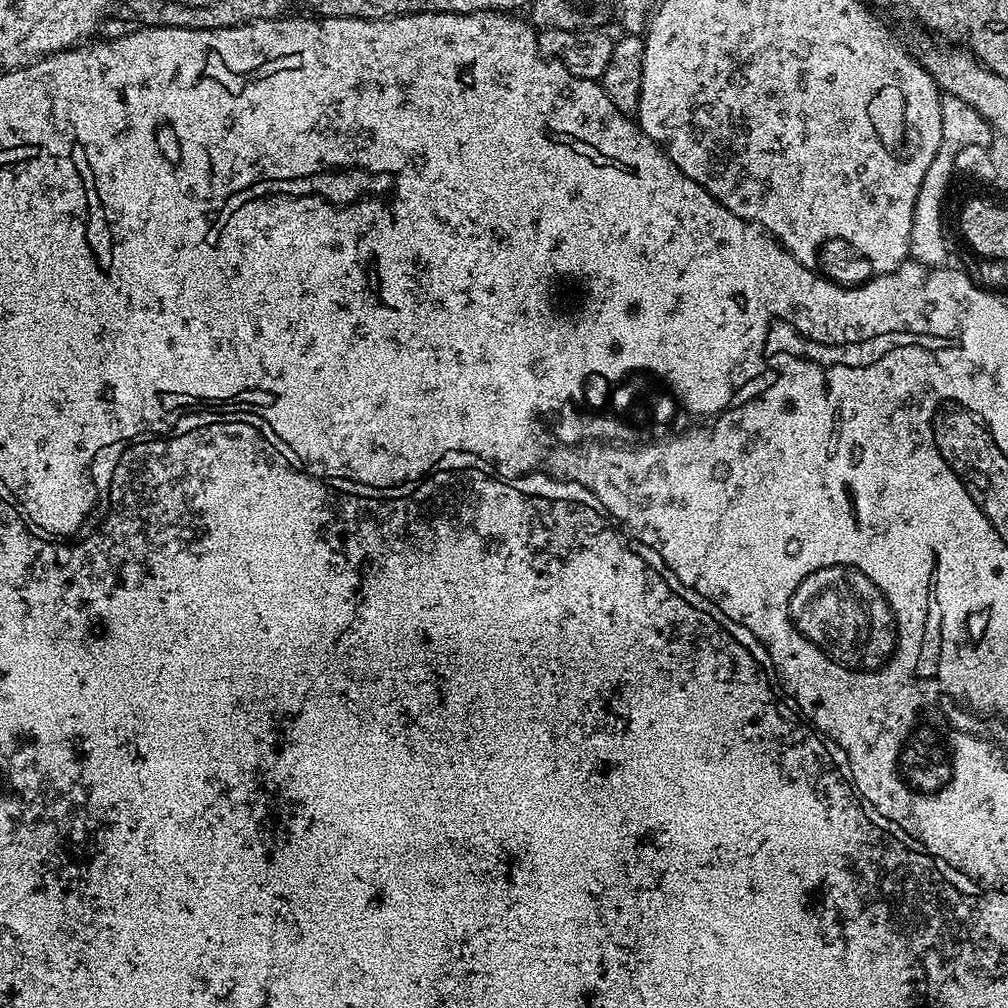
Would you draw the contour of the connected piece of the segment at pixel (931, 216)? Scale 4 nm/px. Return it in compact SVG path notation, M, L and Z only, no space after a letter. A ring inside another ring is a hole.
M945 95L941 99L940 109L942 110L942 142L918 190L908 247L911 259L919 260L921 264L929 266L944 266L949 263L948 240L944 237L944 199L948 196L952 176L957 175L956 159L959 158L962 150L966 150L966 146L988 148L994 135L994 129L986 122L986 118L982 118L982 114L978 114L978 110L970 106L970 102L962 102L962 98Z

